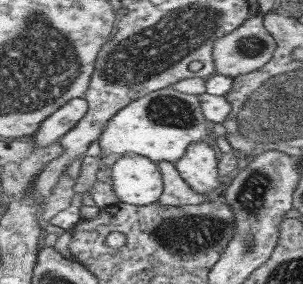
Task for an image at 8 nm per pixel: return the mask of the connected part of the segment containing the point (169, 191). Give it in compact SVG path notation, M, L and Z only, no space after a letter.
M158 161L165 179L165 192L160 197L162 206L199 205L210 200L201 196L184 178L175 163Z

